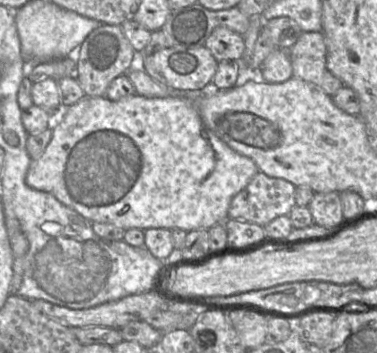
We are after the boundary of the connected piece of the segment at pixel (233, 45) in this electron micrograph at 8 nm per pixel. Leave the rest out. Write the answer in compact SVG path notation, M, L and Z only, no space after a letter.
M225 26L215 28L205 42L215 59L220 61L240 61L245 50L243 35Z

